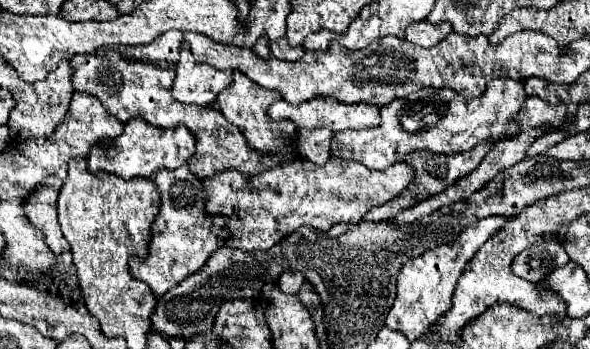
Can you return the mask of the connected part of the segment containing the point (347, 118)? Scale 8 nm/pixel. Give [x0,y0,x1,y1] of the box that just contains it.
[267,97,381,131]

